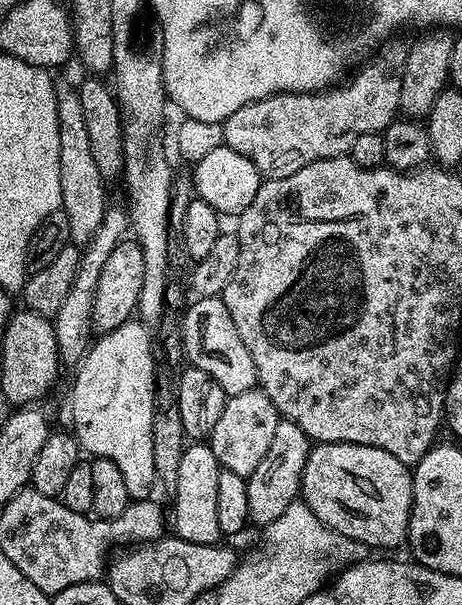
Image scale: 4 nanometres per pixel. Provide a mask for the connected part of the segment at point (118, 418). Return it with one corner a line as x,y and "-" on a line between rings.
133,319
122,323
122,327
114,327
114,331
99,334
89,344
88,352
84,354
84,358
80,364
75,366
74,373
76,378
72,381
72,425
74,436
80,443
80,448
85,454
91,455
93,458
105,457
114,463
118,463
118,471
122,471
122,480
126,483
126,491
129,498
144,499
153,492
152,484
154,483
154,417
156,413
156,391
158,388
158,380
156,381
156,357
152,354
152,337
148,334
149,326
143,320

